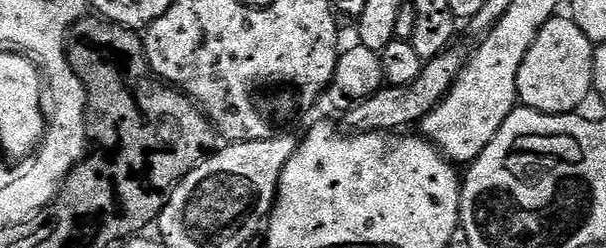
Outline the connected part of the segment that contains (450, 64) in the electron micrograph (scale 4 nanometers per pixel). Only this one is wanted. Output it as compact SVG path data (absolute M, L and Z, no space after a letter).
M448 49L443 54L426 60L421 73L417 73L417 81L404 87L384 86L382 91L355 104L346 116L347 123L351 126L348 128L359 133L369 131L395 133L400 130L398 127L407 127L410 123L422 124L423 118L447 96L449 89L455 84L455 78L459 76L459 70L463 67L464 62L464 56L459 56L455 49Z

